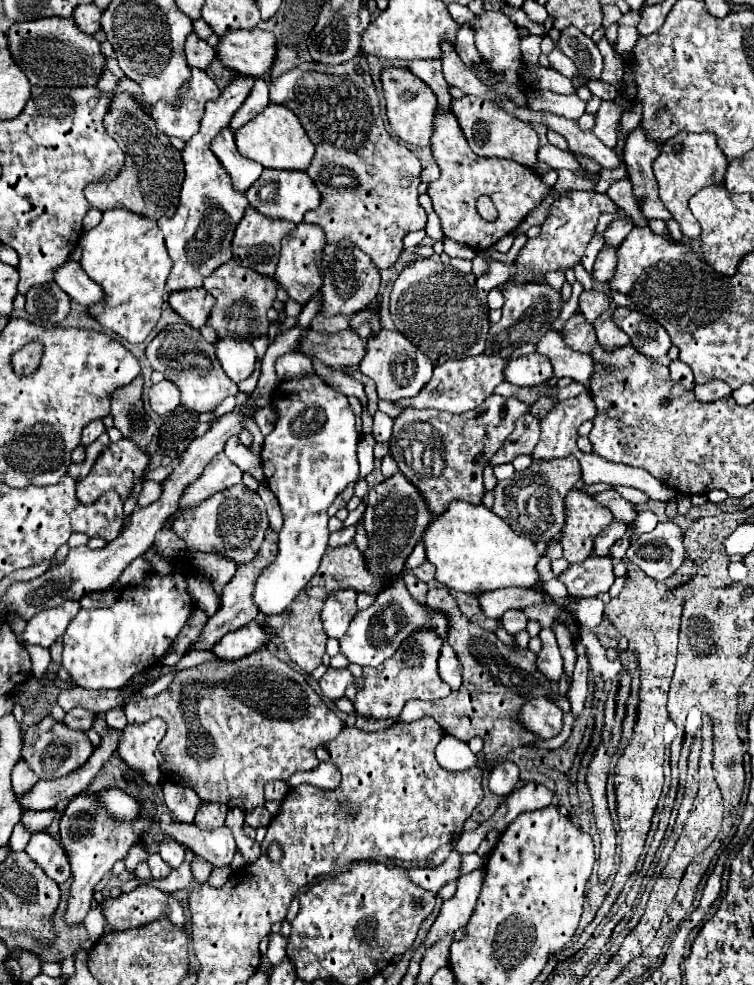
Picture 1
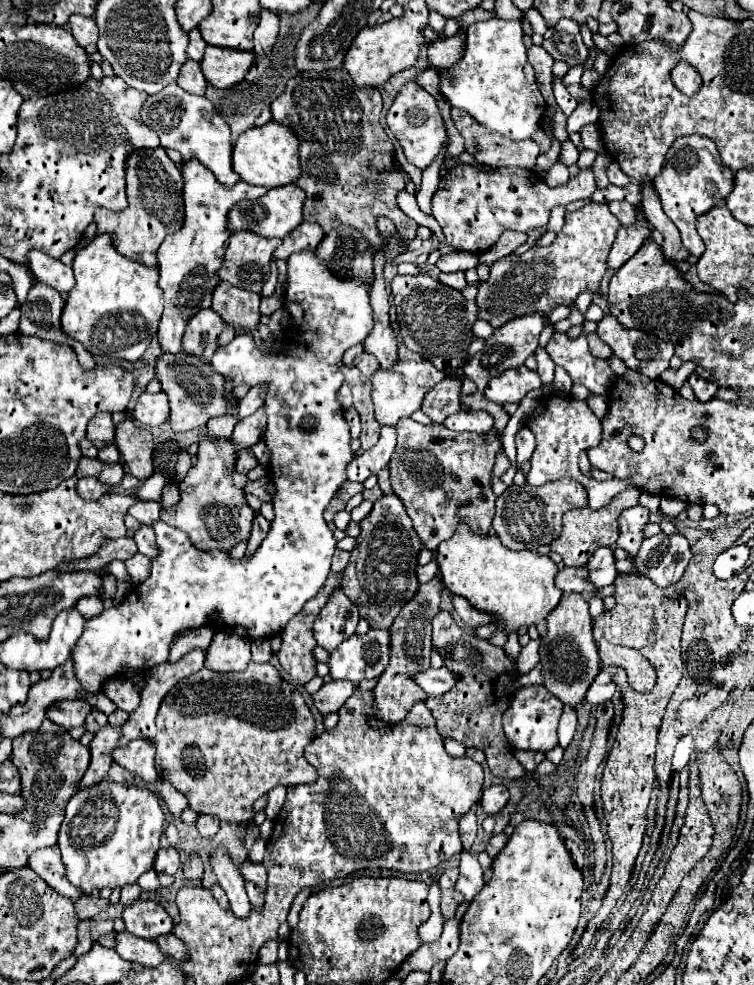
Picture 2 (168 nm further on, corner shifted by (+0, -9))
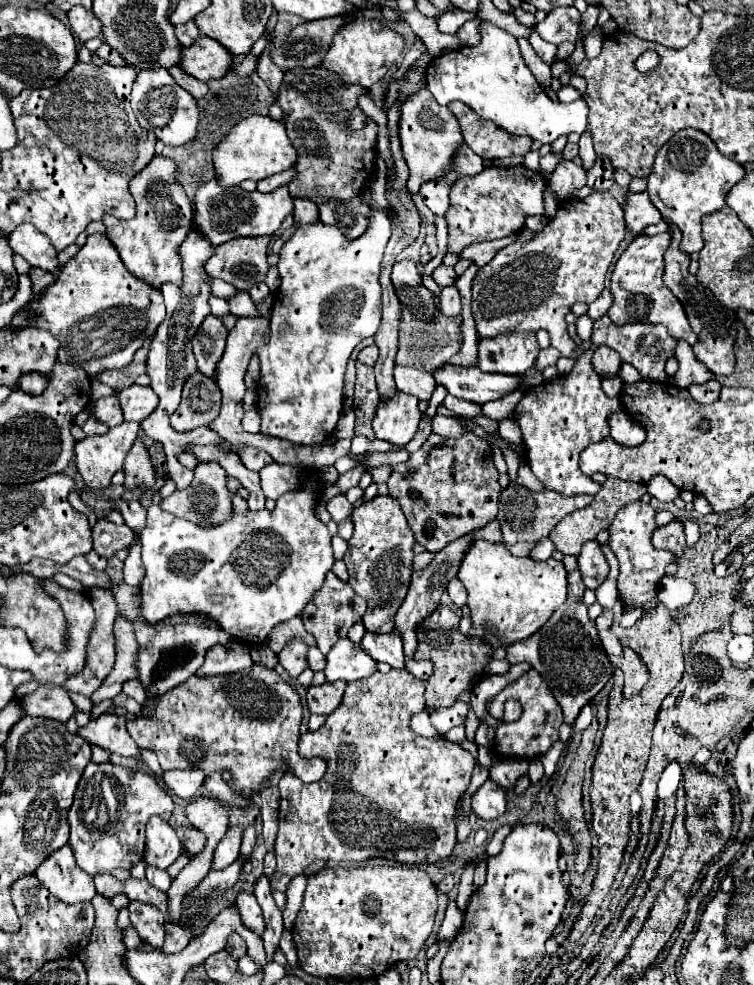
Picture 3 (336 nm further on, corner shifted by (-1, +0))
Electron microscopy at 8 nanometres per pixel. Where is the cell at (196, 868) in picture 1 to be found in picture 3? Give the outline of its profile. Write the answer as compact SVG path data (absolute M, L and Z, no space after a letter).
M189 826L189 828L185 830L183 850L185 850L189 856L197 856L197 854L203 850L203 846L205 846L205 836L203 836L197 828Z

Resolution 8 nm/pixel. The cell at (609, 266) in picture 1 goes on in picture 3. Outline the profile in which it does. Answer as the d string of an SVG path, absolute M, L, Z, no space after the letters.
M629 192L623 210L625 210L625 224L635 236L639 236L645 226L657 224L661 220L661 214L651 204L647 192Z

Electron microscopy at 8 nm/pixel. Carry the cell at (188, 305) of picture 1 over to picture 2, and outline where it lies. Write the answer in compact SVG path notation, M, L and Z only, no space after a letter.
M212 307L200 309L200 313L196 313L186 325L186 331L182 335L182 347L192 355L200 355L210 361L212 353L218 349L218 335L222 329L224 323Z

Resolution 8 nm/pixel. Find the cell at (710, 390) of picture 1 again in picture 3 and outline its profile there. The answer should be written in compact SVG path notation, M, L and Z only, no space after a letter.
M677 340L675 358L679 362L679 370L673 376L673 384L677 388L689 388L691 384L705 384L713 378L713 374L693 356L691 346L685 340Z

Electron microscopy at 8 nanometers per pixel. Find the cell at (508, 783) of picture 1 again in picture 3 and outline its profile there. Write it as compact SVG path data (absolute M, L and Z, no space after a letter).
M487 780L471 798L471 810L481 820L495 820L501 814L505 814L505 808L507 808L505 790L493 780Z

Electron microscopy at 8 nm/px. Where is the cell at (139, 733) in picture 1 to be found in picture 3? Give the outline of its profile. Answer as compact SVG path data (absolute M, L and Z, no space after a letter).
M107 712L77 730L77 736L119 756L139 756L139 746L127 734L125 716Z

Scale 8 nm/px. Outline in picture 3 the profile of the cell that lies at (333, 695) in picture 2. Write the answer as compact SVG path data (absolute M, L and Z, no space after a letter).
M337 682L337 684L321 684L321 686L309 686L307 688L307 706L311 714L321 714L327 716L331 714L343 698L343 690L345 690L345 682Z

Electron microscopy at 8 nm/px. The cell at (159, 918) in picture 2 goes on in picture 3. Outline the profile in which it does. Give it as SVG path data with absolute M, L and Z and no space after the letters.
M129 902L131 912L131 924L137 930L137 934L153 948L163 950L165 940L165 916L157 906L141 904L141 902Z

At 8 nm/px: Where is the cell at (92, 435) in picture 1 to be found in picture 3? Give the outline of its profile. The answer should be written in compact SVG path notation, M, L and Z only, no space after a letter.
M115 394L113 396L105 396L105 398L99 398L95 402L95 410L93 412L95 412L97 420L101 420L103 424L107 424L109 428L123 422L121 408L119 408L119 398Z

